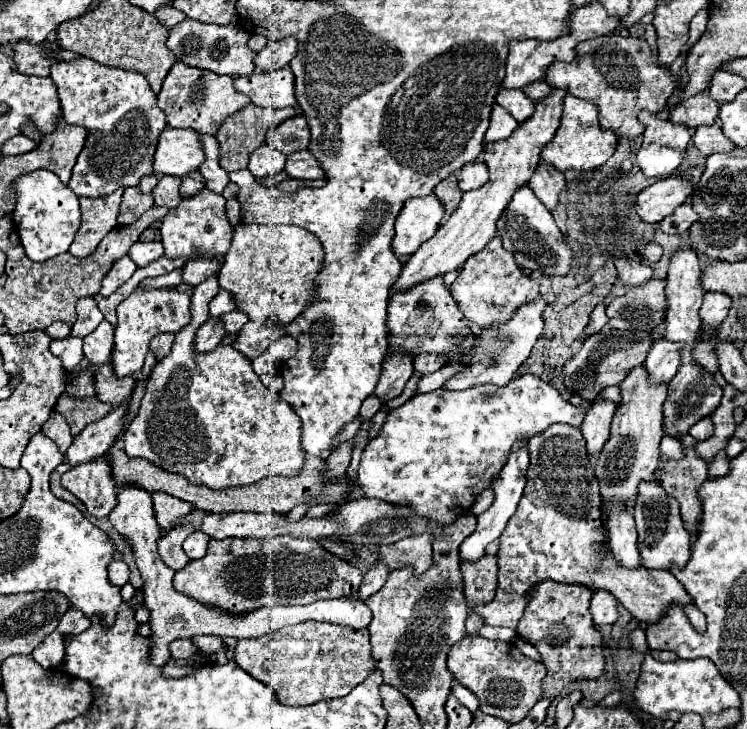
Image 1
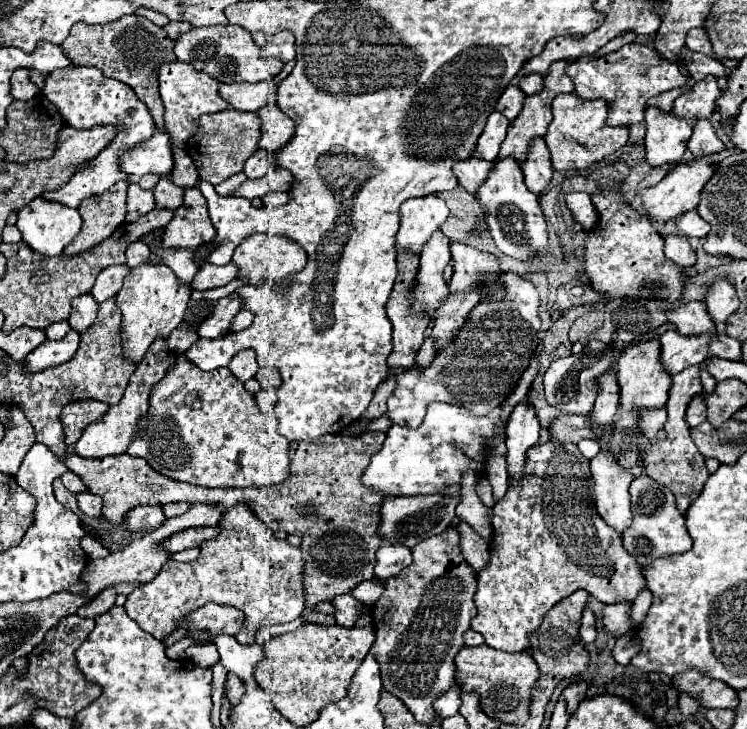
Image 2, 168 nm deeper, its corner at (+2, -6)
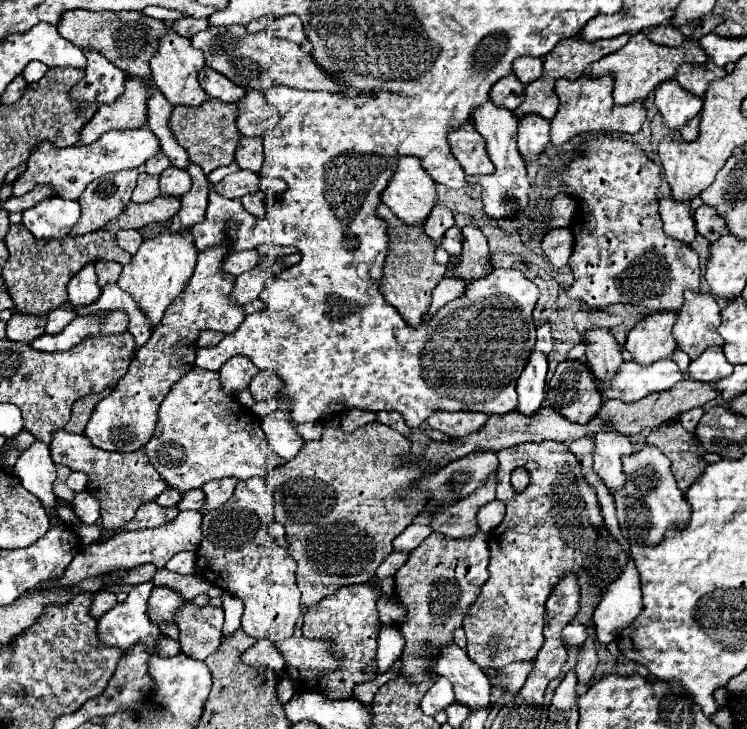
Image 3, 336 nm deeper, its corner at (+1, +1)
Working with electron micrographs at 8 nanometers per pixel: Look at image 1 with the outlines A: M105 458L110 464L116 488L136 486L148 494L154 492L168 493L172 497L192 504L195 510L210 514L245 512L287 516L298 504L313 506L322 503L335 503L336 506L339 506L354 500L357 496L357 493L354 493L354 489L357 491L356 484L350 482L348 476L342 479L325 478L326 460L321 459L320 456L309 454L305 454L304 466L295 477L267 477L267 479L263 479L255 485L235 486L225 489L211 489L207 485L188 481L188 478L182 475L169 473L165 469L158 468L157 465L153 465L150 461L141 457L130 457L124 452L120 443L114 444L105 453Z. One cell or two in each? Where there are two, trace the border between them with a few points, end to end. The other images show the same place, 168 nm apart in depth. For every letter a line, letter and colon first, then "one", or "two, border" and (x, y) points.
A: one

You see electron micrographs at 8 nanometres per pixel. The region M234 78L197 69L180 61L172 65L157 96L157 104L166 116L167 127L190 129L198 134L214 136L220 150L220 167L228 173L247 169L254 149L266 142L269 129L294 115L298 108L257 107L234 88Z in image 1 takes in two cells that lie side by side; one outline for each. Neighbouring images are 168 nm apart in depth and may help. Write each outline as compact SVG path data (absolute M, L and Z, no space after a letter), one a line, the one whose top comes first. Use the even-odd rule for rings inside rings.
M180 61L172 65L157 96L157 104L166 116L167 127L190 129L198 134L216 135L221 121L233 115L251 102L234 88L234 78L218 75L205 69L197 69Z
M250 102L249 105L242 107L233 115L224 118L219 129L217 129L216 135L213 135L220 146L220 167L228 173L238 171L238 169L247 169L252 151L266 142L269 129L273 129L277 123L286 121L286 119L299 115L299 113L298 108L265 108L257 107Z

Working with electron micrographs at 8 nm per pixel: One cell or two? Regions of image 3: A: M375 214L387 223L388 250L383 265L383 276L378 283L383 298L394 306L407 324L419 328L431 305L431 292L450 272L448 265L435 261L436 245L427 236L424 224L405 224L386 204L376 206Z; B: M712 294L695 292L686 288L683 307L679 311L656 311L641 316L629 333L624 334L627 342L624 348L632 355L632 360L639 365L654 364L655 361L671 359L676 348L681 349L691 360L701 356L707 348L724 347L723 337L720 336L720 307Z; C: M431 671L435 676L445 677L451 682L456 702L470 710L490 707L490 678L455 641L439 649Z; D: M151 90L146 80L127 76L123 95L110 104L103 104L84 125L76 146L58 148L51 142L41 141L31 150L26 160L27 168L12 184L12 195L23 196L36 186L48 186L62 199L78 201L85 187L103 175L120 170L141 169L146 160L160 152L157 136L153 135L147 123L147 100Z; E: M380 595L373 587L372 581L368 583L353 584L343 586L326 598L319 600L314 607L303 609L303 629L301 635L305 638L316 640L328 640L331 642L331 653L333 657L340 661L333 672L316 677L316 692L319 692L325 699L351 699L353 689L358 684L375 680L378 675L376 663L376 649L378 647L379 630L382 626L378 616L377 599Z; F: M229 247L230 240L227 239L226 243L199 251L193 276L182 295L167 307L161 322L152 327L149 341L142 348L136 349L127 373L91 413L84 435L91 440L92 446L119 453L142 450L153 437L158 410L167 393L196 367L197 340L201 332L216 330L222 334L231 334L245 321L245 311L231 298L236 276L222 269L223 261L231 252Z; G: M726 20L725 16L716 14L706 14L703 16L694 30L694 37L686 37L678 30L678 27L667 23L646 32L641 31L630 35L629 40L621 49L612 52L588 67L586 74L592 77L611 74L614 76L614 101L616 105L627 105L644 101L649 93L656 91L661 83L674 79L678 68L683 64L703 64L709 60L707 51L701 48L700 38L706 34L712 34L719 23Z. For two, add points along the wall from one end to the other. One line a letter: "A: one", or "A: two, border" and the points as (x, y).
A: one
B: two, border (678, 311), (671, 330), (678, 347)
C: one
D: two, border (145, 125), (143, 124), (131, 129), (107, 130), (91, 143), (78, 144)
E: one
F: one
G: two, border (645, 32), (656, 43), (669, 46), (681, 44), (685, 41), (686, 37)

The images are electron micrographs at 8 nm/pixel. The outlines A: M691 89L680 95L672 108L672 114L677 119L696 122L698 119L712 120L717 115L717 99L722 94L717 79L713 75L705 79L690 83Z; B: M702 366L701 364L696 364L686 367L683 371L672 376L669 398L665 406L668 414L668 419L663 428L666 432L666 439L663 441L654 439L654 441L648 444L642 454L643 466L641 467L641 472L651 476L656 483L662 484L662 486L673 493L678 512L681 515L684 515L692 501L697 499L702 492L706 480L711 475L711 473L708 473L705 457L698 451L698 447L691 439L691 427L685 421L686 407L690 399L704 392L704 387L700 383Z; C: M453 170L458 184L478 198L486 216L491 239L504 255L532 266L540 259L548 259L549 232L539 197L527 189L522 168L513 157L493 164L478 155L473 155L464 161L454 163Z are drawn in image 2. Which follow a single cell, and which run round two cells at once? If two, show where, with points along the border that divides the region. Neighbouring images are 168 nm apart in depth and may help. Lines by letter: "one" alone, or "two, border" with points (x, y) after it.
A: one
B: one
C: two, border (494, 164), (485, 179), (475, 193)

